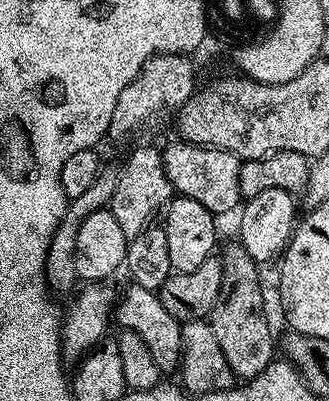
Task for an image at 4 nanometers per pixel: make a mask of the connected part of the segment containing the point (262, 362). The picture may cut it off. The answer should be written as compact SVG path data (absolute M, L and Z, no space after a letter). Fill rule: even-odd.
M238 244L227 246L221 250L223 259L223 283L219 293L219 302L213 307L209 321L213 328L213 336L217 336L217 344L221 344L221 352L225 352L225 360L229 360L229 368L235 373L236 379L250 380L258 376L269 365L277 354L277 338L271 335L271 326L267 323L267 314L263 311L263 290L259 287L260 267L252 261L249 252Z

